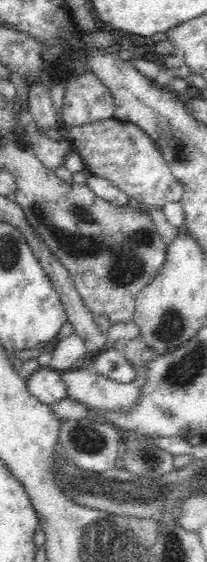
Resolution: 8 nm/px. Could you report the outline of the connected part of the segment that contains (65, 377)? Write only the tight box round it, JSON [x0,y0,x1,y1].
[61,345,156,411]

